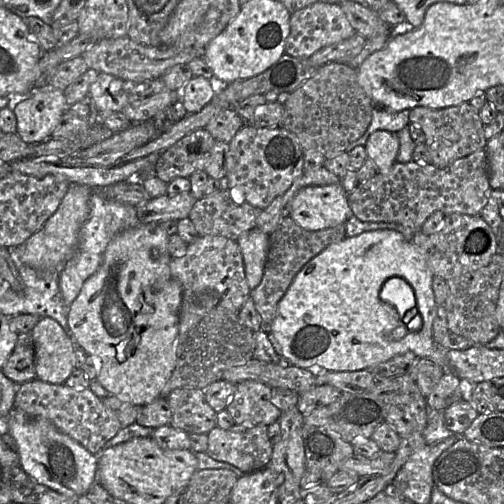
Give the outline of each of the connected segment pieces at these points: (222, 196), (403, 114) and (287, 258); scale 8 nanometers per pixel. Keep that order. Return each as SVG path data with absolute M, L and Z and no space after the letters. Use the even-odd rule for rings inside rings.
M227 189L197 200L189 219L200 237L223 236L237 241L241 234L256 227L261 212L248 203L236 204Z
M374 105L372 119L367 130L358 140L351 143L347 147L346 151L349 153L358 145L365 146L369 136L377 130L385 130L392 133L397 133L404 127L408 126L409 123L409 110L406 109L395 112L384 107Z
M289 215L269 235L269 251L260 284L250 291L250 297L261 317L261 330L270 333L276 318L279 301L285 295L297 273L315 256L334 243L347 237L345 224L318 231L300 227Z

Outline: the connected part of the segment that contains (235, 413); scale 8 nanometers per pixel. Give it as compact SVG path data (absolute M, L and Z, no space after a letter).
M245 380L235 385L226 410L241 425L270 425L282 411L271 402L272 388L262 382Z

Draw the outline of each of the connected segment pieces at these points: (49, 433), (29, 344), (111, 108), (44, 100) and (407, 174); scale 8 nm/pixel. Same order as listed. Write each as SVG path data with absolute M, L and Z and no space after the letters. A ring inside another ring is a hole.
M14 408L9 415L9 434L15 443L19 465L34 478L67 496L85 493L97 482L98 459L70 436L60 432L45 419L31 419Z
M31 332L18 333L15 348L2 367L2 372L17 384L36 378L34 343Z
M99 73L89 89L89 96L99 112L122 112L127 104L127 91L123 80Z
M53 87L33 90L9 103L17 119L16 134L27 144L50 139L67 109L63 91Z
M480 149L443 168L413 160L408 163L396 161L387 172L378 172L371 179L358 183L348 194L348 200L352 215L363 222L392 222L416 232L421 230L425 220L435 211L441 211L445 216L453 213L480 215L491 190L486 149Z

